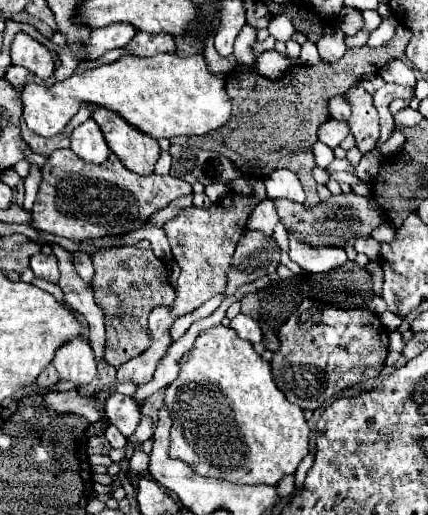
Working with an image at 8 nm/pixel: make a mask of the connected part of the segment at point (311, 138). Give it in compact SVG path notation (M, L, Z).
M403 24L397 26L395 36L381 48L355 48L347 50L337 62L319 62L317 66L295 66L289 68L279 80L263 78L255 72L233 70L227 74L227 94L233 104L229 122L209 134L193 138L173 138L171 144L193 146L201 150L217 152L237 166L247 178L269 176L277 168L293 170L303 185L305 208L315 208L321 200L317 196L317 182L313 180L313 152L311 146L317 142L317 128L329 120L327 102L333 96L345 94L353 84L361 82L363 74L379 72L389 60L401 58L411 40L411 30Z

